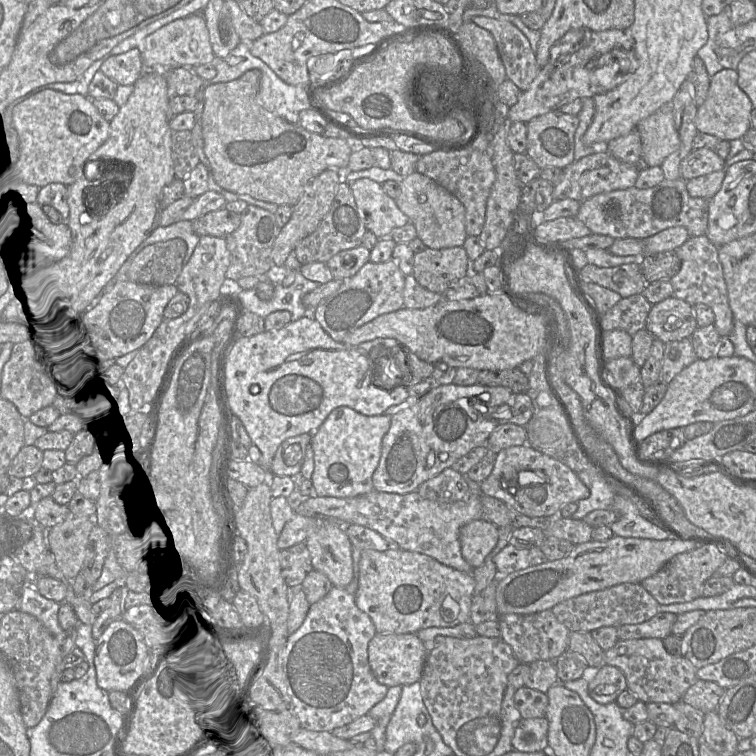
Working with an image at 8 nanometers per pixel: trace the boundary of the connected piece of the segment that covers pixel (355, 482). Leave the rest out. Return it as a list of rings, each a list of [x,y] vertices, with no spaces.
[[[335,408],[322,425],[312,434],[314,453],[312,484],[318,496],[355,497],[374,490],[372,476],[376,470],[382,448],[382,439],[391,425],[391,416],[366,416],[352,408]]]

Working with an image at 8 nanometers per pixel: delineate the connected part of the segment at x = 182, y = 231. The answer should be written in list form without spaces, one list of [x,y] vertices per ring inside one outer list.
[[[180,220],[174,224],[169,226],[157,227],[148,238],[146,238],[137,248],[136,252],[141,252],[145,247],[148,245],[167,241],[175,238],[180,238],[184,240],[187,244],[187,252],[184,257],[184,265],[189,261],[191,258],[194,249],[199,243],[199,238],[194,230],[193,230],[193,221],[189,220]]]

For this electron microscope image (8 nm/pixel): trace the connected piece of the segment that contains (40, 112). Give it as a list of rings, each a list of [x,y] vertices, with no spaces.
[[[44,89],[19,100],[13,111],[13,131],[20,143],[20,154],[15,166],[15,177],[38,190],[51,184],[69,186],[84,176],[88,157],[108,138],[110,123],[106,121],[88,96],[64,94],[53,89]]]

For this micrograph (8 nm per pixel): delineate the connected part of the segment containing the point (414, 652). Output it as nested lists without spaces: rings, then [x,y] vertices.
[[[376,633],[368,645],[368,661],[377,681],[385,686],[404,686],[419,682],[428,651],[416,633]]]

